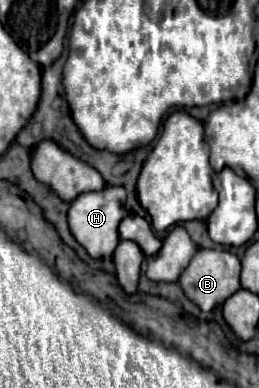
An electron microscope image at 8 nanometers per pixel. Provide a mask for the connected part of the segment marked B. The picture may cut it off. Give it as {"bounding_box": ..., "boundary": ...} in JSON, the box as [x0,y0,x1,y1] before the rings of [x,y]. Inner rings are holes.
{"bounding_box":[180,250,240,312],"boundary":[[[198,250],[190,260],[188,268],[180,276],[180,286],[184,294],[204,312],[210,312],[214,306],[222,304],[230,294],[240,288],[240,260],[226,250]]]}

